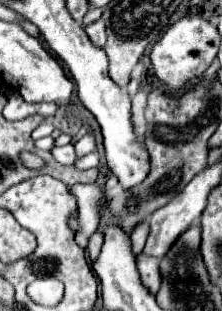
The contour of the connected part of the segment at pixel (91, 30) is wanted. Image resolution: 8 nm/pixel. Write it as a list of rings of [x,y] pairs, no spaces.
[[[101,19],[95,21],[95,23],[85,25],[85,33],[87,33],[89,39],[93,41],[93,45],[103,47],[103,43],[105,43],[105,23],[103,23]]]

